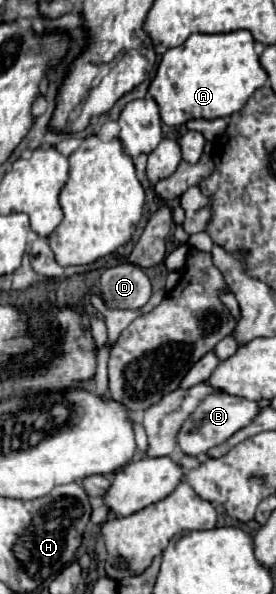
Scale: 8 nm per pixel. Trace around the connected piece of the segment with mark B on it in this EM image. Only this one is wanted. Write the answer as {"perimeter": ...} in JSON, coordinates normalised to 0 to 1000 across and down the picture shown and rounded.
{"perimeter":[[[837,663],[750,667],[714,684],[699,700],[663,714],[663,721],[649,727],[649,751],[685,768],[743,764],[757,754],[808,747],[837,731],[851,731],[888,714],[902,714],[902,707],[917,707],[917,700],[931,700],[931,694],[938,694],[931,677],[909,677],[909,673],[888,673],[888,670],[866,670],[866,667],[837,667]]]}

